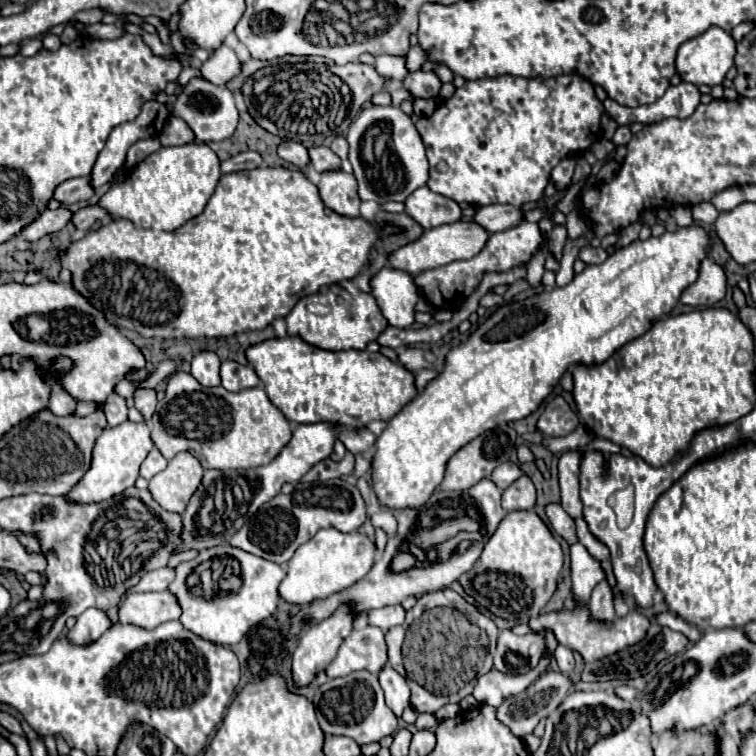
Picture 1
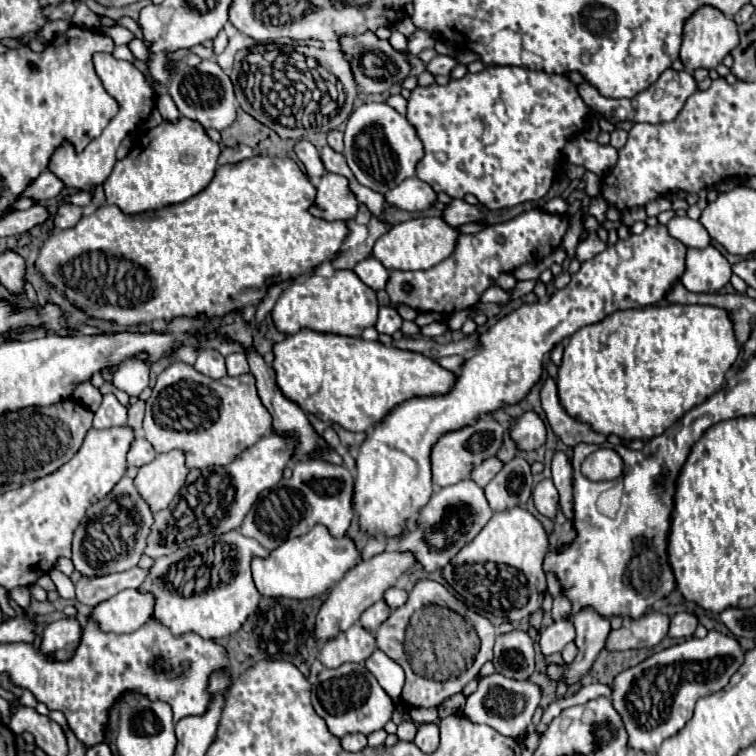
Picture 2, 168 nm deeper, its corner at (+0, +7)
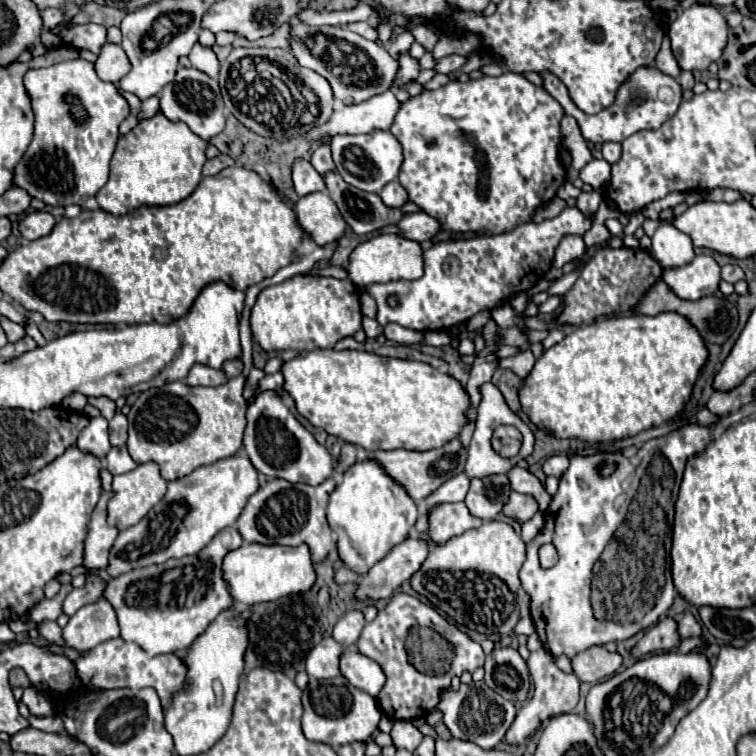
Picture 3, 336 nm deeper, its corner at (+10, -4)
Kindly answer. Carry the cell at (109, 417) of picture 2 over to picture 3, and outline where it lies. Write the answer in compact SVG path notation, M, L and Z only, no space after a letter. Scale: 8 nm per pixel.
M93 417L89 425L81 431L77 439L77 447L85 455L97 455L97 459L105 459L109 453L109 437L107 437L107 419L105 417Z

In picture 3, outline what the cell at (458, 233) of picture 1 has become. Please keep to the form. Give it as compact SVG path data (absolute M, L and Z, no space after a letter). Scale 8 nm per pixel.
M379 235L365 243L359 243L351 251L347 275L359 289L365 289L371 283L389 283L395 279L419 279L423 275L423 251L417 241L409 241L399 235Z

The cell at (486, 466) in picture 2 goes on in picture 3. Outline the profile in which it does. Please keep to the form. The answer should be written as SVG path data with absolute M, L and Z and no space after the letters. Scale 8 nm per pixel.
M461 473L449 481L445 481L437 491L433 491L433 495L427 495L423 499L423 503L427 509L433 509L441 503L457 503L457 501L465 499L467 489L469 489L469 477L465 473Z

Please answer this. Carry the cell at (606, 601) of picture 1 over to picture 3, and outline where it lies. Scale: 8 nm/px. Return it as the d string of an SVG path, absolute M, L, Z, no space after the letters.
M541 648L531 652L529 659L526 661L529 667L529 673L535 681L535 695L517 711L517 717L513 719L509 731L505 733L505 743L507 745L523 745L537 729L543 721L555 717L555 715L563 715L563 713L571 713L575 709L580 698L580 680L575 675L567 675L561 671L553 660L552 655Z

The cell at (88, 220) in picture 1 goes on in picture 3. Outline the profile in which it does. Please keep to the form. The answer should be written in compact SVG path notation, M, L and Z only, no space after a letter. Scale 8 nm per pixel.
M31 211L19 221L19 233L25 239L39 239L43 235L49 235L55 225L55 219L47 211Z

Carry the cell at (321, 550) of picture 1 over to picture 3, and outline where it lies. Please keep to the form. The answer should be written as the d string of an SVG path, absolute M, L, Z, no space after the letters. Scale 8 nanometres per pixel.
M243 543L237 551L229 551L229 555L225 555L221 569L229 593L233 595L233 601L247 607L263 601L275 601L285 595L305 593L315 583L313 561L307 545L285 547L285 545Z

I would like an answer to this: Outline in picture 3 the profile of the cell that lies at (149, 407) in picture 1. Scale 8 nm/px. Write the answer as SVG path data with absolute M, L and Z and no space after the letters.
M117 411L109 421L109 439L113 447L121 447L127 443L127 417L121 411Z

